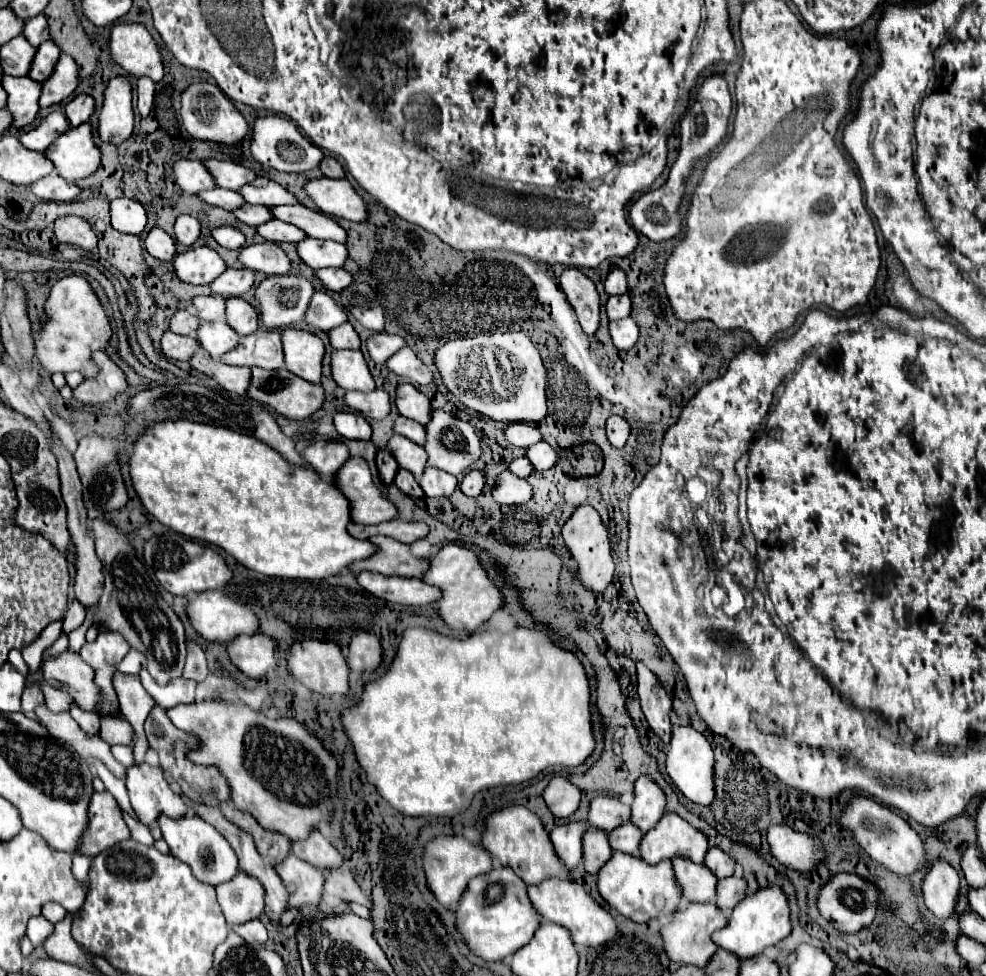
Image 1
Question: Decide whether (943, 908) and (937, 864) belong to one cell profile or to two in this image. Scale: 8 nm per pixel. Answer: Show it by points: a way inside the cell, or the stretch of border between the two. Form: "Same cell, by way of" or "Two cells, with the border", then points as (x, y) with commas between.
Same cell, by way of (940, 886)

